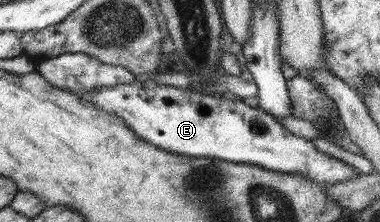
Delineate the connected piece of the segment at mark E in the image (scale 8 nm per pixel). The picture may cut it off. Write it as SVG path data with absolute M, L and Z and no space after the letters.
M133 80L122 85L94 88L77 97L119 117L133 135L166 153L218 158L283 174L299 174L326 187L360 175L349 165L318 152L311 140L290 134L271 115L231 96L205 95L195 89L183 91L169 85Z

